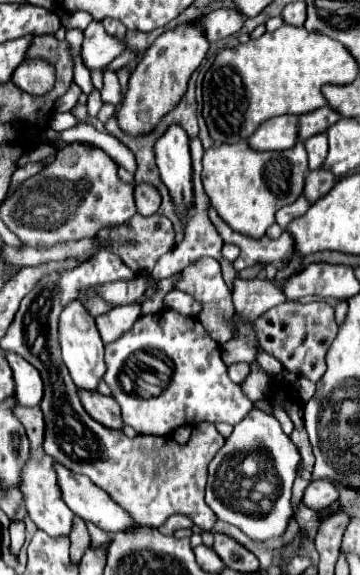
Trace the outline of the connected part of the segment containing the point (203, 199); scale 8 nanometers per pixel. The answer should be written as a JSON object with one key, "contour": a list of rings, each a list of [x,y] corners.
{"contour":[[[199,138],[190,139],[190,154],[192,159],[192,167],[194,168],[193,187],[194,201],[196,201],[196,211],[194,211],[194,215],[188,219],[188,225],[186,225],[186,229],[184,229],[184,239],[182,239],[182,243],[178,243],[178,245],[176,245],[176,247],[174,247],[170,253],[166,253],[166,257],[160,257],[160,259],[158,259],[158,265],[152,269],[152,277],[154,277],[154,279],[164,279],[164,277],[170,277],[170,275],[174,275],[176,271],[182,271],[186,265],[190,265],[190,261],[192,261],[192,259],[200,259],[200,257],[206,257],[206,255],[208,255],[208,257],[216,257],[216,261],[218,261],[218,263],[220,263],[220,267],[222,267],[224,281],[226,281],[226,283],[232,287],[232,281],[234,281],[236,269],[232,267],[232,263],[230,263],[228,259],[224,259],[224,257],[222,257],[220,249],[222,249],[224,241],[222,241],[222,237],[218,235],[218,231],[214,229],[212,221],[210,221],[210,217],[208,217],[210,199],[208,199],[208,196],[204,191],[201,180],[204,149]]]}

